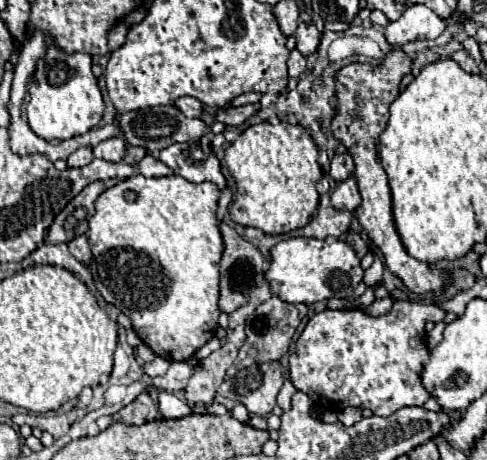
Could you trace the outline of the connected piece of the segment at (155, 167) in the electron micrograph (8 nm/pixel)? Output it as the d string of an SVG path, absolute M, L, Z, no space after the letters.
M146 155L142 161L136 163L138 171L144 177L164 177L164 175L172 175L172 171L168 171L168 167L164 167L164 163L160 163L158 159L154 159L152 155Z

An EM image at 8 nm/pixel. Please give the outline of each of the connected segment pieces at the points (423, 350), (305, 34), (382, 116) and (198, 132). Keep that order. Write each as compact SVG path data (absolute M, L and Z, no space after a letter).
M396 301L394 307L392 307L386 315L378 315L378 317L372 317L372 315L360 311L360 309L340 309L340 311L330 311L330 309L326 309L326 311L320 311L320 313L316 313L316 315L306 323L304 331L300 333L300 337L298 337L296 343L294 343L294 351L292 351L292 355L290 355L290 379L292 379L292 383L294 383L294 387L296 387L298 391L306 393L306 395L314 401L316 407L320 405L322 409L334 411L334 413L336 413L336 411L342 411L342 409L346 409L346 407L360 407L360 409L370 409L374 415L388 417L388 415L392 415L394 411L398 411L400 407L424 405L424 403L430 399L428 391L424 391L424 387L420 387L420 367L428 361L428 355L430 355L430 351L428 351L428 347L426 347L426 329L424 329L424 325L426 325L428 321L442 321L444 317L446 317L446 311L444 311L442 307L438 307L438 305L424 305L424 303L410 303L410 301Z
M300 23L298 29L296 29L296 33L294 33L294 37L296 37L296 43L298 43L296 49L304 57L312 55L318 49L318 45L320 45L320 33L314 27L314 23Z
M400 49L388 51L386 57L382 59L382 63L378 63L378 65L350 63L350 65L342 67L334 79L338 109L332 117L332 133L346 147L346 151L352 155L354 165L356 165L354 179L356 179L360 195L362 195L362 203L356 209L356 217L358 217L360 225L368 233L370 241L384 253L388 269L396 277L400 277L410 291L414 291L418 295L426 295L426 293L442 291L450 273L432 269L430 265L420 263L418 259L412 259L404 251L404 245L400 243L400 237L396 233L394 219L392 219L392 197L390 197L390 187L388 187L388 175L378 161L378 149L376 149L378 139L388 123L388 107L400 93L398 89L400 89L402 77L410 71L412 71L412 61Z
M150 107L144 111L130 111L120 117L120 127L124 133L124 139L130 145L144 147L148 151L160 151L172 143L186 143L186 141L198 141L204 133L208 133L208 127L202 119L190 119L186 117L178 107Z

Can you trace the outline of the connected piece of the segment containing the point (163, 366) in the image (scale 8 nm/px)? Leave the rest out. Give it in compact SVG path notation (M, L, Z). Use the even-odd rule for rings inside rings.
M156 357L156 359L150 361L150 363L142 363L142 371L144 371L148 377L162 377L162 375L166 373L168 365L170 365L170 363L168 363L166 359Z

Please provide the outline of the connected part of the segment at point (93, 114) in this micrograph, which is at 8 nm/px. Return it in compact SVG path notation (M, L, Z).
M48 45L44 57L38 61L30 87L28 123L30 129L46 139L70 139L96 127L104 115L104 101L98 87L98 79L92 73L92 55L66 53L54 45Z

